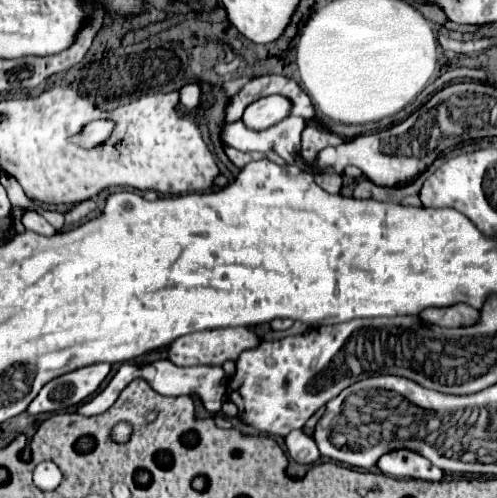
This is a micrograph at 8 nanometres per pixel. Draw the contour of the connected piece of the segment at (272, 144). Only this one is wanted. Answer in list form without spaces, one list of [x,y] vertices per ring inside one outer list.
[[[293,115],[265,131],[251,131],[243,125],[241,119],[237,119],[233,123],[223,123],[219,127],[219,141],[239,151],[275,151],[283,159],[295,159],[301,153],[303,129],[305,121],[297,123],[297,117]]]

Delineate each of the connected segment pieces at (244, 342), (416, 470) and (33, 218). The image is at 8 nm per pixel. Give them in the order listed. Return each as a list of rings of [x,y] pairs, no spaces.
[[[225,327],[225,329],[213,329],[213,331],[197,331],[193,335],[185,335],[181,339],[175,339],[167,347],[167,359],[175,363],[177,367],[195,367],[195,365],[223,365],[225,361],[237,361],[237,357],[247,351],[255,349],[259,345],[259,337],[255,331],[247,327]]]
[[[399,449],[399,451],[389,451],[385,453],[377,467],[381,473],[389,477],[411,477],[411,479],[423,479],[423,481],[441,481],[443,471],[435,467],[431,461],[427,461],[423,455],[409,451],[409,449]]]
[[[25,213],[23,215],[23,225],[25,225],[25,229],[35,231],[39,235],[53,235],[55,233],[55,229],[37,213]]]

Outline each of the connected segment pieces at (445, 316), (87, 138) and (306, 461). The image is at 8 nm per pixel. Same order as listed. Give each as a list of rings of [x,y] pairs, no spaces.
[[[453,305],[445,309],[425,309],[419,313],[421,323],[431,323],[437,327],[469,327],[479,321],[479,311],[469,305]]]
[[[95,119],[91,123],[87,123],[77,135],[73,135],[73,139],[69,139],[71,143],[83,147],[83,149],[93,149],[97,145],[101,145],[105,139],[111,137],[115,129],[115,121],[111,119]]]
[[[295,429],[291,431],[287,437],[285,437],[285,445],[287,445],[287,451],[289,451],[289,457],[297,463],[303,463],[303,465],[311,465],[311,463],[317,463],[319,461],[319,453],[317,453],[317,445],[315,441],[305,435],[301,429]]]

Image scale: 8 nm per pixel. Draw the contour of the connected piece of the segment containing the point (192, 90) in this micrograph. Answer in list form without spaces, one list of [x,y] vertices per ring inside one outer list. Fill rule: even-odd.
[[[189,83],[185,87],[179,89],[179,103],[191,111],[191,109],[197,109],[201,105],[201,89],[197,83]]]

